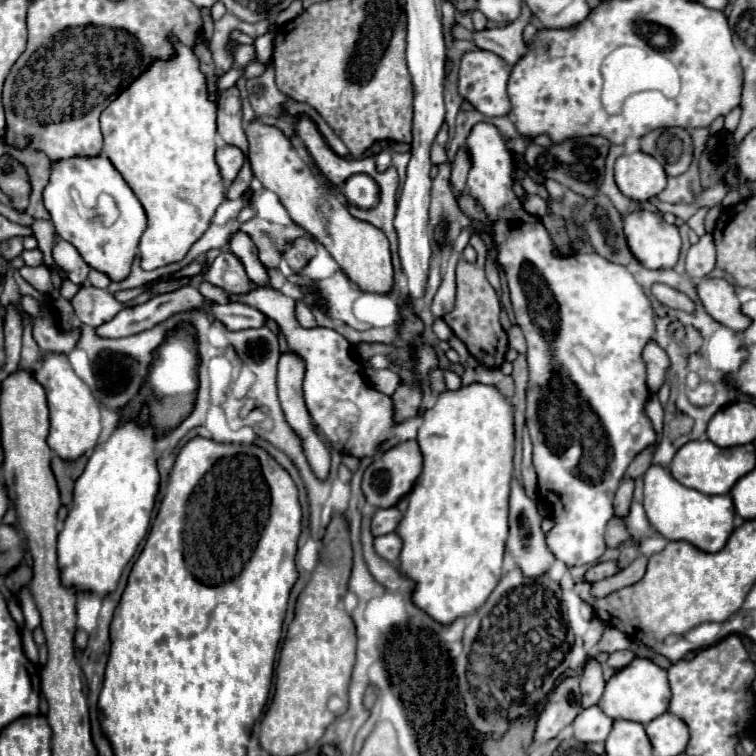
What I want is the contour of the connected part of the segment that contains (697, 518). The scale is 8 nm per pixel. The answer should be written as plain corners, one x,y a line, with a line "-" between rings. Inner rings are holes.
652,464
644,474
644,508
652,526
668,540
686,540
704,552
718,552
724,548
734,530
734,504
728,494
708,496
694,488
680,484
670,468

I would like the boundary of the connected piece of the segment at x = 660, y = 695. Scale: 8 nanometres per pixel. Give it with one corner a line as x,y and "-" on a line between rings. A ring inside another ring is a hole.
636,658
636,660
632,660
632,664
628,664
620,672
616,672
606,682
606,690
600,700
602,710
610,718
616,718
616,720
624,718
624,720
640,722
640,724
648,724
656,716
664,714
668,710
668,704
670,704
670,688
668,688
666,670
646,658

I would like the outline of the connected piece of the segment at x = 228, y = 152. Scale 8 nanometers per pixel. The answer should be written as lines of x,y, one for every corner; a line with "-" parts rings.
224,146
224,148
220,148
220,150
216,152
216,162
218,162
218,166
220,166
220,172
222,172
224,180
230,184
230,182
236,178
238,170
240,170
240,166
242,166
242,162
244,162
244,154
242,154
238,148

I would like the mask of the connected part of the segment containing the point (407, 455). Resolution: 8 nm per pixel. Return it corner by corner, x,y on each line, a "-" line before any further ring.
416,440
402,442
402,444
390,448
384,454
374,458
374,462
364,472
362,492
368,500
368,504
372,504
376,508
396,506
398,500
404,498
412,490
412,486
414,486
416,478
420,476
420,472
422,472
422,456
420,456
420,448
418,448

